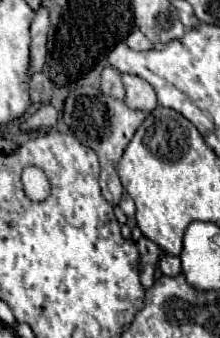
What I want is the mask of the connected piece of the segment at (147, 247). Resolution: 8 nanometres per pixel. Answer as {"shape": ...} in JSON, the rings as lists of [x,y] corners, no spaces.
{"shape":[[[141,237],[137,241],[137,249],[139,249],[139,275],[141,275],[141,283],[145,289],[149,289],[153,285],[153,275],[155,275],[155,267],[161,255],[161,249],[157,247],[157,243],[153,243],[147,237]]]}

